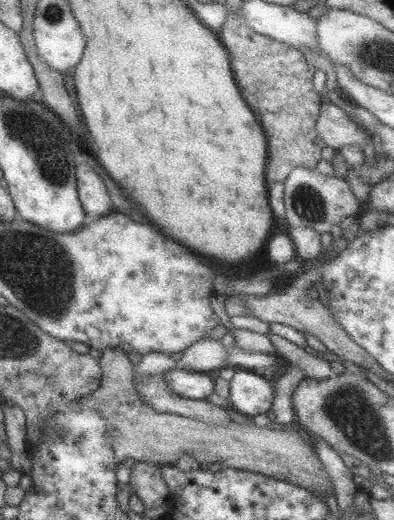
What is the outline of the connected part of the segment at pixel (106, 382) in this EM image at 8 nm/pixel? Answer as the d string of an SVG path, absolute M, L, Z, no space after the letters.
M119 348L102 350L98 358L101 378L97 389L89 395L96 401L96 410L101 411L101 417L105 419L105 433L111 439L111 446L114 452L114 459L117 464L123 464L127 459L134 459L136 462L148 463L150 465L174 465L182 454L191 455L201 465L206 463L220 464L221 466L232 467L232 469L250 471L256 474L266 475L275 480L284 480L291 484L302 486L310 493L319 493L321 496L327 494L332 488L314 445L310 446L304 442L297 430L286 426L282 429L268 429L256 426L255 424L238 424L231 421L228 425L210 425L196 419L186 418L171 413L158 413L146 407L134 391L133 364L130 363L125 351Z

